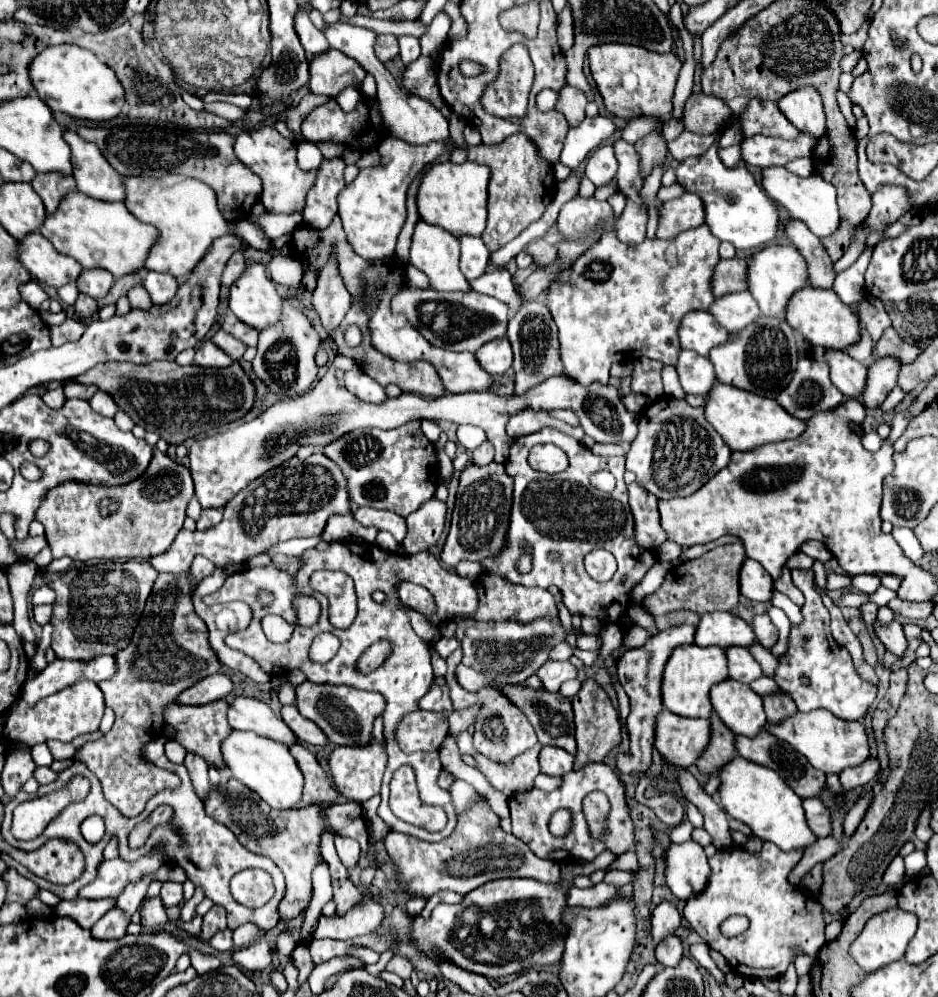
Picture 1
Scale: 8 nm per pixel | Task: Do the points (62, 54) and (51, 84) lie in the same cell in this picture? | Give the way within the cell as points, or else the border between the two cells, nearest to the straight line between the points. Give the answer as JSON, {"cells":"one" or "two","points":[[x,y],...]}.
{"cells":"one","points":[[52,69]]}

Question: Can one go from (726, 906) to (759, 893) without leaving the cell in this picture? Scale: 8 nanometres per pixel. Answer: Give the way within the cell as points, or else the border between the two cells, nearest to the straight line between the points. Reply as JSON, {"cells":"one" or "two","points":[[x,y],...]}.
{"cells":"one","points":[[744,904]]}

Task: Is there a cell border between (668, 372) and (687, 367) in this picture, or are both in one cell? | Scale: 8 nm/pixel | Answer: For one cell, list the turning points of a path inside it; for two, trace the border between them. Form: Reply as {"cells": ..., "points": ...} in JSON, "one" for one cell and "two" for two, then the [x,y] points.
{"cells":"two","points":[[676,367],[682,388],[688,394]]}

